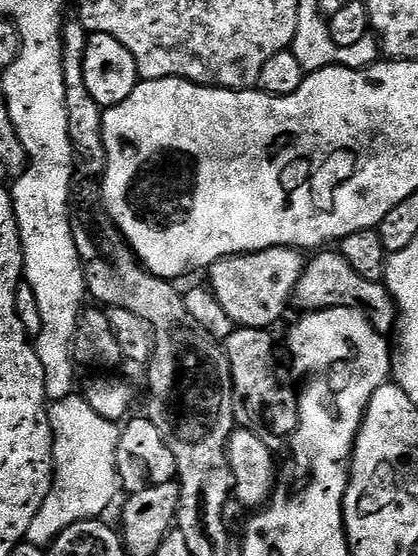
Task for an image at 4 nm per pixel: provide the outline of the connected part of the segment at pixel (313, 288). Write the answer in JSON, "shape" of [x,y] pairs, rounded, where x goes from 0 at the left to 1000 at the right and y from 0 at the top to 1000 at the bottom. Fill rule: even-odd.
{"shape":[[[773,448],[746,457],[739,471],[727,478],[720,505],[711,505],[706,529],[701,532],[703,550],[718,552],[718,561],[775,559],[778,556],[854,556],[868,563],[888,583],[926,606],[943,597],[945,576],[955,572],[955,558],[945,552],[940,534],[926,523],[919,507],[873,505],[873,498],[861,498],[844,486],[844,477],[825,469],[825,462],[801,448]]]}

